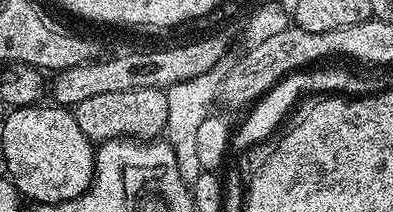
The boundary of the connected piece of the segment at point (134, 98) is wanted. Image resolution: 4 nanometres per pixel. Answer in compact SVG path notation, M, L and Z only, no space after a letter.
M134 89L91 96L78 103L72 111L76 124L93 143L123 138L151 140L157 139L165 131L168 102L163 89Z

